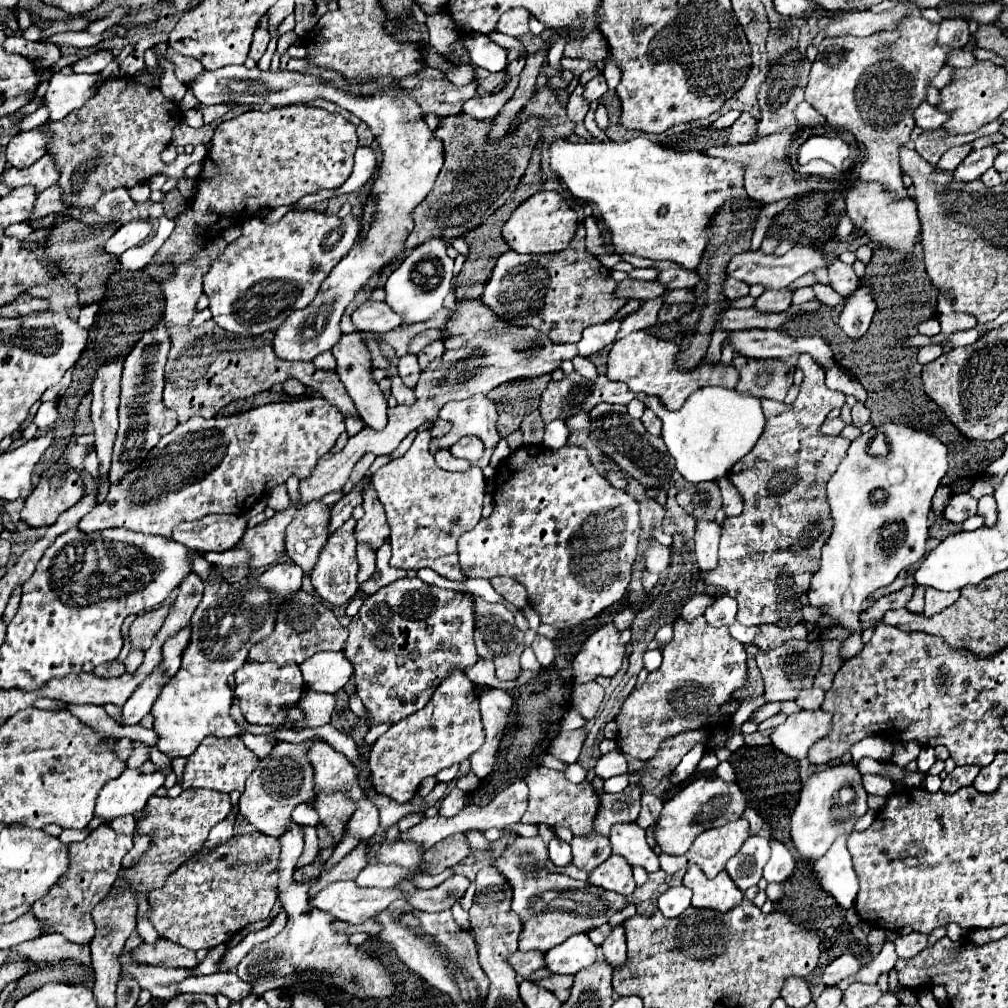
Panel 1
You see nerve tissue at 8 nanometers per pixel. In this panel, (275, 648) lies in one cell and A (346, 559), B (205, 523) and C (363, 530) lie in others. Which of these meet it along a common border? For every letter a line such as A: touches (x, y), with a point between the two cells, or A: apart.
A: touches (322, 600)
B: apart
C: apart

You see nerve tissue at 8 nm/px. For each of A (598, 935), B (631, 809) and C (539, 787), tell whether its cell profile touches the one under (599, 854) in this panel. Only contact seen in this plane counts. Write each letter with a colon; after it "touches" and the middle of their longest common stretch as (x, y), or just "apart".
A: apart
B: touches (600, 833)
C: touches (584, 834)

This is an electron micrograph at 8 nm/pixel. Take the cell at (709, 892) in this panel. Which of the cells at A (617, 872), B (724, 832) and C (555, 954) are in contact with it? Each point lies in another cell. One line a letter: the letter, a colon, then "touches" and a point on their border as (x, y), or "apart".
A: apart
B: touches (703, 871)
C: apart

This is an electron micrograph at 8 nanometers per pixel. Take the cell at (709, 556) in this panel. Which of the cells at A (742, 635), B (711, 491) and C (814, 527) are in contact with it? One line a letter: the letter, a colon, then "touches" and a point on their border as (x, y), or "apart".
A: apart
B: touches (706, 519)
C: touches (718, 553)

